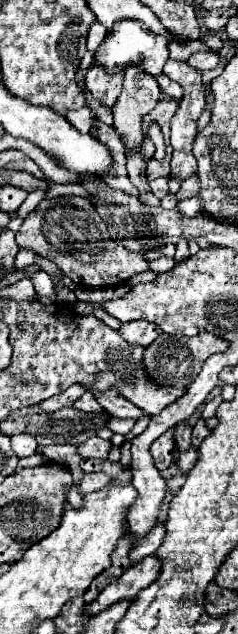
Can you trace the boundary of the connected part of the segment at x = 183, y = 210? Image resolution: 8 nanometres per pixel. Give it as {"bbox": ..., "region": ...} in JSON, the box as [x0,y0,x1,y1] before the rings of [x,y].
{"bbox":[177,195,209,217],"region":[[[195,195],[195,197],[189,197],[189,199],[177,201],[177,211],[179,211],[183,217],[197,217],[197,215],[209,217],[199,205],[201,205],[201,203],[199,203],[199,195]]]}

